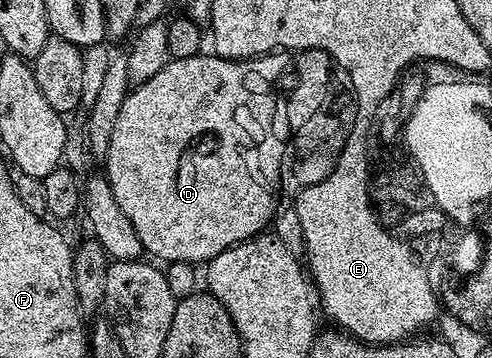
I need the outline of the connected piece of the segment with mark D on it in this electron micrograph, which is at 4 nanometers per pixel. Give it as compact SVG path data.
M320 49L276 51L265 53L261 57L249 57L245 61L216 57L214 52L201 51L196 57L168 61L165 67L161 67L161 71L157 71L157 75L153 75L145 83L134 86L128 92L127 98L121 103L121 112L117 115L117 123L113 123L113 135L107 144L105 176L113 187L113 199L117 199L117 207L125 211L125 219L133 223L133 231L137 233L142 248L147 253L151 252L152 258L160 257L155 259L163 263L206 263L221 255L221 251L248 241L250 237L256 237L272 224L277 212L275 196L281 193L279 172L283 157L289 152L289 142L301 127L301 123L305 123L305 119L324 108L323 100L327 97L327 68L332 68L332 65L331 58Z

